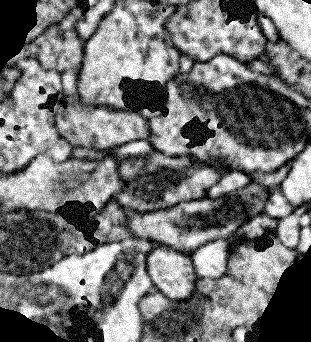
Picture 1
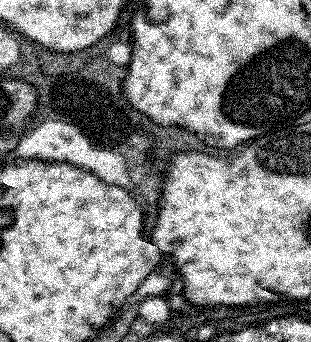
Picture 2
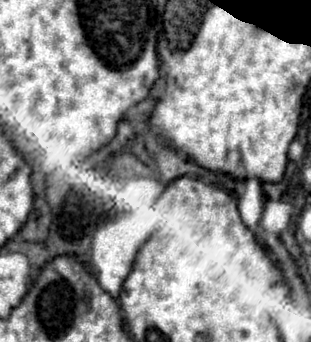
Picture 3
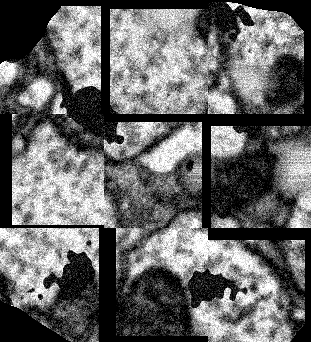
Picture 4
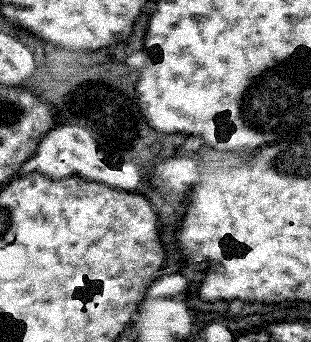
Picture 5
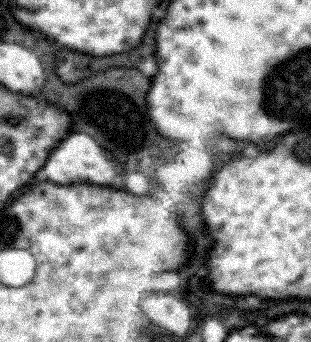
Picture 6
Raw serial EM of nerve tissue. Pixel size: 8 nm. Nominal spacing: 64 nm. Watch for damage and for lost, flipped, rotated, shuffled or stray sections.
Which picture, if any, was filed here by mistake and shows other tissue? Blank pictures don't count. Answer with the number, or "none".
1

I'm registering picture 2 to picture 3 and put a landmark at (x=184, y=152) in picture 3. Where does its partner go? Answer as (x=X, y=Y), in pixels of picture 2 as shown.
(x=170, y=197)

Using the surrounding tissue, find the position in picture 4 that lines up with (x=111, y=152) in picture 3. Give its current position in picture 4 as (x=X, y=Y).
(x=180, y=202)

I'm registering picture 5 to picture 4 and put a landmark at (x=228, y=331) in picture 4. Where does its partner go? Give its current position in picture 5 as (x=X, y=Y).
(x=223, y=24)

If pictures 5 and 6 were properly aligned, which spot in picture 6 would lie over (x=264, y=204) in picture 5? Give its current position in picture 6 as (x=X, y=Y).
(x=277, y=193)

